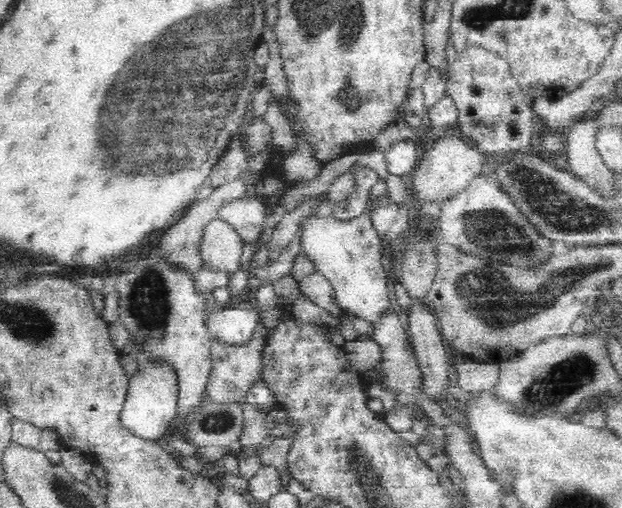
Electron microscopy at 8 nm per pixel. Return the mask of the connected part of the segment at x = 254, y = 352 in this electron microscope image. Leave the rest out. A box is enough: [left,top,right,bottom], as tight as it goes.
[204,323,268,403]

